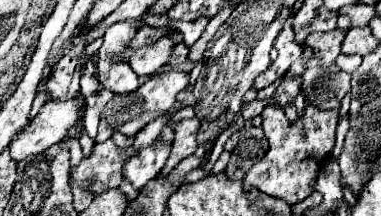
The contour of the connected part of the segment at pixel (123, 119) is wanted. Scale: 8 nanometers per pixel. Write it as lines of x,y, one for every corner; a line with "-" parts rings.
164,72
158,76
152,76
148,82
144,82
138,90
122,96
114,96
112,102
104,108
100,116
100,130
98,130
98,140
104,142
108,140
116,130
122,132
124,136
134,136
138,134
148,122
158,118
160,114
166,114
172,104
176,102
176,94
188,86
188,74
182,72

